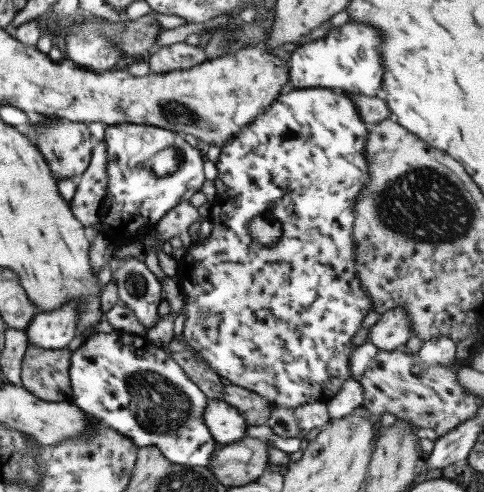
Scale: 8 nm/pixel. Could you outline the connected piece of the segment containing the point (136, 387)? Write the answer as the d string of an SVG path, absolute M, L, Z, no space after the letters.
M113 329L109 333L91 334L71 352L68 368L71 387L71 402L96 420L123 434L138 448L155 446L173 465L185 467L207 467L211 454L218 442L211 437L207 425L203 423L203 408L208 398L187 373L171 360L165 349L157 347L153 341L132 333Z

